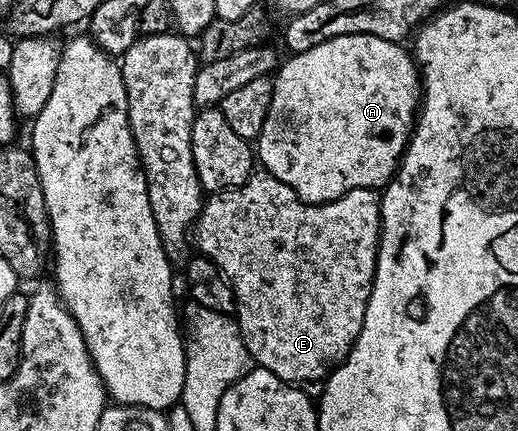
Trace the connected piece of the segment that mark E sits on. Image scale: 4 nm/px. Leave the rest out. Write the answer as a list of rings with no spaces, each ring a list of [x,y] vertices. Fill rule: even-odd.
[[[260,169],[249,175],[248,180],[240,187],[231,187],[225,191],[209,194],[205,198],[204,208],[200,210],[190,235],[194,240],[195,250],[215,261],[218,269],[224,274],[224,278],[228,280],[228,284],[232,286],[232,292],[236,298],[234,318],[246,341],[246,349],[250,349],[253,364],[270,369],[270,373],[274,373],[274,377],[278,377],[284,383],[320,385],[331,371],[348,358],[358,333],[362,333],[362,321],[366,317],[366,305],[370,301],[372,282],[376,272],[376,250],[380,244],[380,195],[373,188],[350,189],[350,193],[338,197],[332,203],[304,203],[296,196],[294,189],[290,189],[290,185],[282,185],[278,177]]]

